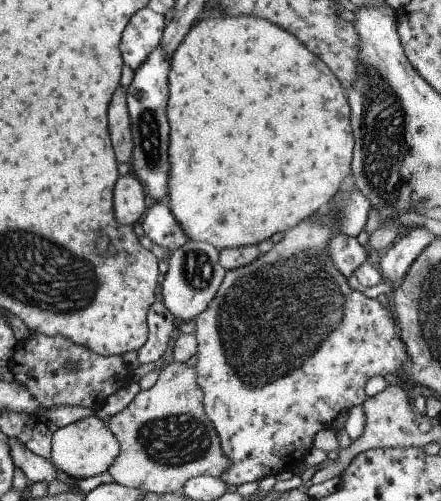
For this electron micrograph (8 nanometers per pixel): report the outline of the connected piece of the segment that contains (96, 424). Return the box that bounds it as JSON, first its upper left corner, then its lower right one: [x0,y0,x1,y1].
[49,415,121,478]

